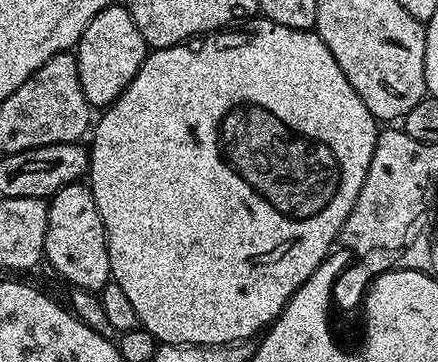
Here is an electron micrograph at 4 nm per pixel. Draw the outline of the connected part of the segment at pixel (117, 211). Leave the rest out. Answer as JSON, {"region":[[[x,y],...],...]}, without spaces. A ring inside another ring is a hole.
{"region":[[[263,18],[253,19],[240,27],[244,26],[245,28],[240,28],[237,32],[220,30],[215,34],[205,35],[197,43],[201,43],[197,48],[177,46],[149,51],[148,57],[144,59],[138,70],[138,74],[134,74],[134,78],[126,86],[124,93],[99,113],[90,132],[92,144],[90,143],[90,159],[86,180],[94,194],[94,202],[98,206],[98,214],[102,218],[104,233],[108,239],[110,270],[112,271],[111,283],[116,284],[122,290],[122,294],[126,294],[126,298],[130,298],[130,306],[134,306],[134,314],[139,327],[148,331],[160,344],[239,344],[259,337],[279,316],[280,311],[288,303],[288,299],[302,286],[302,282],[306,282],[306,278],[310,278],[310,274],[314,274],[314,270],[318,270],[318,266],[323,260],[329,259],[330,253],[328,251],[331,250],[332,243],[334,245],[337,243],[350,210],[354,210],[354,202],[358,202],[362,182],[366,182],[366,170],[370,170],[370,158],[374,158],[378,121],[370,114],[370,110],[366,110],[366,102],[362,102],[362,98],[358,98],[358,90],[354,90],[354,86],[350,86],[350,82],[346,82],[346,74],[342,74],[342,66],[338,66],[338,62],[334,62],[334,54],[330,54],[326,42],[322,42],[322,38],[317,36],[315,31],[290,30],[290,26],[278,26],[278,22]]]}

